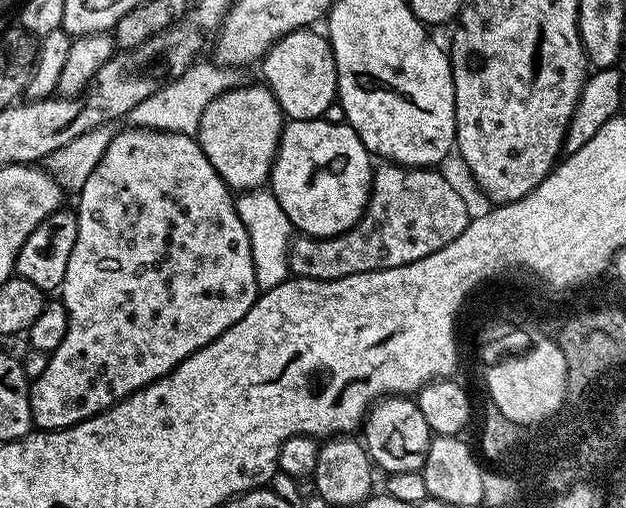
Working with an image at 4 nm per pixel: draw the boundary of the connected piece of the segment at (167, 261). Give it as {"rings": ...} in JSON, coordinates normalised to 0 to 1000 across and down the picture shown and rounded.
{"rings":[[[198,252],[193,264],[192,258],[181,262],[176,283],[166,293],[166,305],[157,315],[150,339],[137,346],[137,362],[125,378],[125,390],[128,400],[118,406],[125,465],[118,472],[118,496],[112,496],[112,512],[105,518],[102,555],[93,573],[109,616],[105,669],[99,669],[99,677],[93,677],[93,685],[78,699],[73,728],[48,760],[51,827],[67,846],[97,846],[125,835],[174,807],[184,791],[208,781],[216,768],[225,768],[241,752],[264,744],[310,693],[316,693],[343,665],[351,665],[355,654],[380,638],[380,630],[387,630],[387,622],[399,614],[412,585],[399,465],[377,415],[379,392],[308,266],[228,252]]]}

